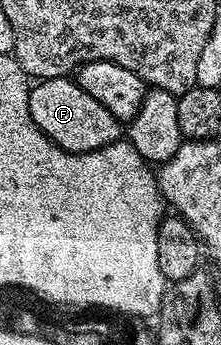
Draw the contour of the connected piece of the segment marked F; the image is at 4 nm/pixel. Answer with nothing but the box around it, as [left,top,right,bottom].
[29,77,122,153]

